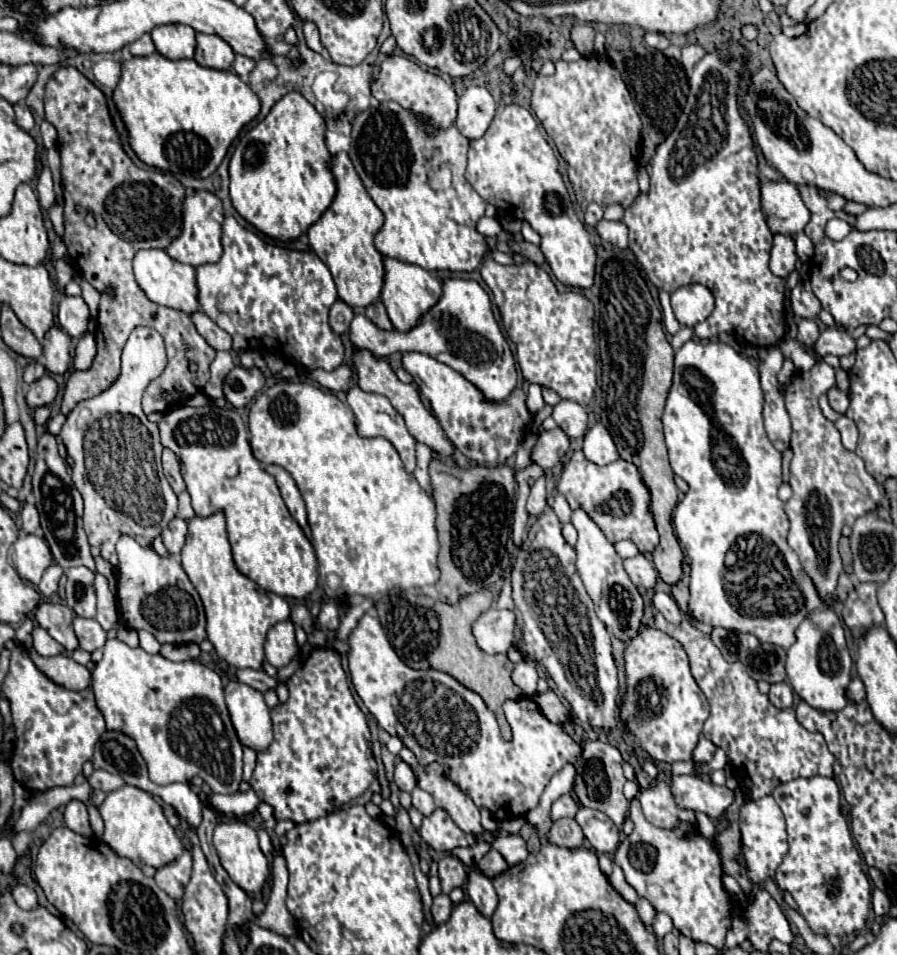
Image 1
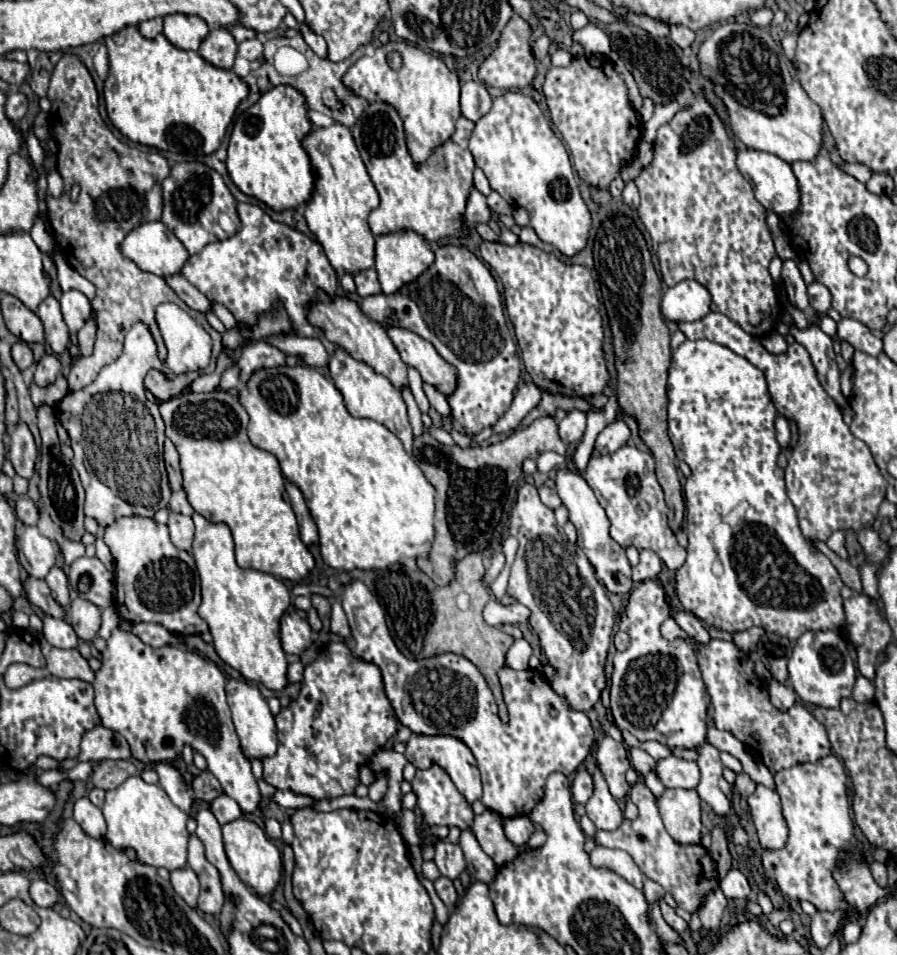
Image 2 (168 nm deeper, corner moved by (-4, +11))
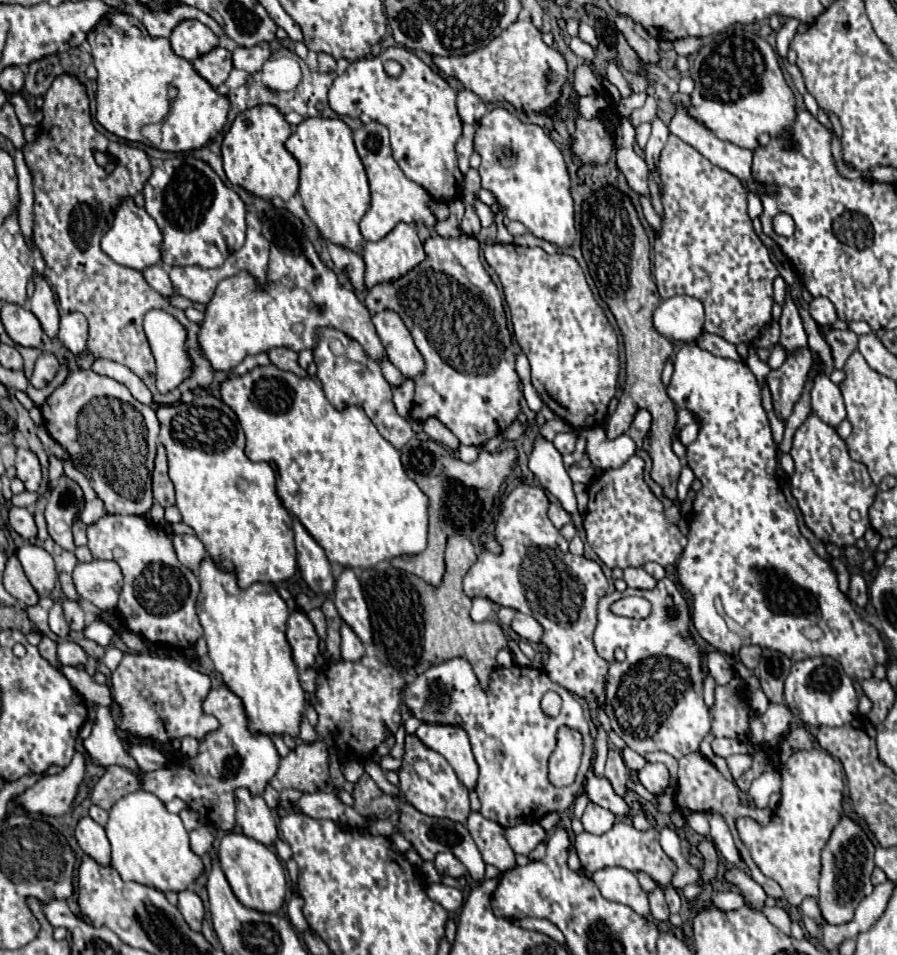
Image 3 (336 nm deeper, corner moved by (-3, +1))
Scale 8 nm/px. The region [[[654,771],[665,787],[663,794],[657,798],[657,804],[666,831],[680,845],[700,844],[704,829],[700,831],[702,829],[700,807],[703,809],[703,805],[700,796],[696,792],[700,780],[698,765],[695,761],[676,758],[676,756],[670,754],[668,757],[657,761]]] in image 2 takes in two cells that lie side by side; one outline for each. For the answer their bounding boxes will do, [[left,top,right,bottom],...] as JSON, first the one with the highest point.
[[654,754,700,790],[657,788,703,845]]

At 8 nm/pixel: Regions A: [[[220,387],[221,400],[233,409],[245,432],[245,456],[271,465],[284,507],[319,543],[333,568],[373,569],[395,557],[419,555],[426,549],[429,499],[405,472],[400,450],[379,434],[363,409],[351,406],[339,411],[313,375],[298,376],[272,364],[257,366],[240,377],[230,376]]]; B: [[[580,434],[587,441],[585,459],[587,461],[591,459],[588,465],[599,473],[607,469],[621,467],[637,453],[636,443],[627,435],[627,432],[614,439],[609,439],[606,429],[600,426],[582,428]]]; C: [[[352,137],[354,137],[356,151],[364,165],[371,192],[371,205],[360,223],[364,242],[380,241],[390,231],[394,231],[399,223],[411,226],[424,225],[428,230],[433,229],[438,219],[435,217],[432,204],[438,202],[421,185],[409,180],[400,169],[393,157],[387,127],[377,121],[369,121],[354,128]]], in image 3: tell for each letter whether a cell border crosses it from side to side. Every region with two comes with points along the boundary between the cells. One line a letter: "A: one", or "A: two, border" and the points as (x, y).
A: one
B: one
C: one

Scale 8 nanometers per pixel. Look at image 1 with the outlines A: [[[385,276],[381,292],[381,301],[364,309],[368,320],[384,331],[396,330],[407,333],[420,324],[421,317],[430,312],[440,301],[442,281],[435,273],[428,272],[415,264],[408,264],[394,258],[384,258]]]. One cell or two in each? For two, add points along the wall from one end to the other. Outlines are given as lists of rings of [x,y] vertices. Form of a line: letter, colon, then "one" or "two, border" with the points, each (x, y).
A: two, border (381, 300), (388, 318), (395, 328)

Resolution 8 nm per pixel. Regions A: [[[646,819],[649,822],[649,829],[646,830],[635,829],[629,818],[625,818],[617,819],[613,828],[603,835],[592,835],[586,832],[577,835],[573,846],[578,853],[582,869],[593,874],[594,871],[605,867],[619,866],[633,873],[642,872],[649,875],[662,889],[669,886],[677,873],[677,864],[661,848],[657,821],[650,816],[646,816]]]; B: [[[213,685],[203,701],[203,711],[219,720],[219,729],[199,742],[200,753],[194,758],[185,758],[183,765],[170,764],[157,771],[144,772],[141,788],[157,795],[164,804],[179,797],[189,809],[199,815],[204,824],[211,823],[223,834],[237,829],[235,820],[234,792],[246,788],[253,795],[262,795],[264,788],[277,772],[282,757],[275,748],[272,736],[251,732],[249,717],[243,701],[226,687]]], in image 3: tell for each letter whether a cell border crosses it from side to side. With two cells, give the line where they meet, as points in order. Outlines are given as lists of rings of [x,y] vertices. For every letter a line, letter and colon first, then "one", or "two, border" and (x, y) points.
A: one
B: one

